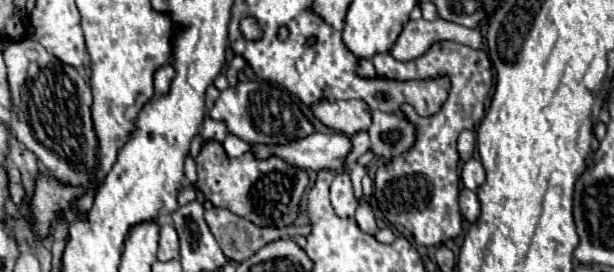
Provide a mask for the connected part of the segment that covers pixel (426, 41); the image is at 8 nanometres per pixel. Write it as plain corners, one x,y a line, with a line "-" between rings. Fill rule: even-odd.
420,18
420,20
410,20
404,26
391,55
396,60
410,62
410,60
426,54
426,50
430,50
430,46
434,46
434,42
442,42
442,40
458,42
458,44
470,46
474,50
484,50
484,40
478,30
458,26
458,24
446,22
446,20
440,20
440,18
436,18
432,22

